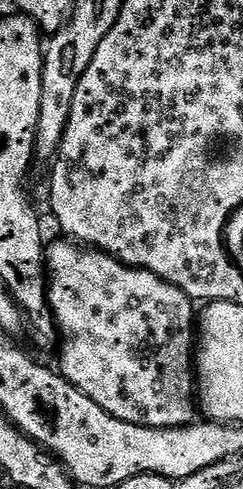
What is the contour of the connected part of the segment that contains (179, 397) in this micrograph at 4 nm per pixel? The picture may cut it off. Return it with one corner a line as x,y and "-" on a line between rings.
59,238
47,245
46,275
48,277
48,307
56,320
60,352
59,371
82,394
94,398
102,410
114,414
114,418
122,418
122,422
130,422
147,428
184,428
193,423
198,416
198,389
194,379
194,341
198,336
198,308
184,291
154,274
141,268
132,268
128,264
116,260
108,253
87,246
81,246
68,238

